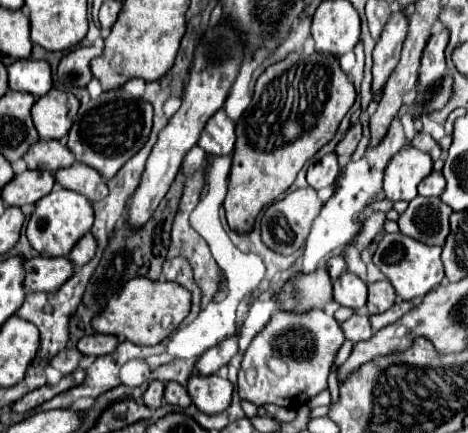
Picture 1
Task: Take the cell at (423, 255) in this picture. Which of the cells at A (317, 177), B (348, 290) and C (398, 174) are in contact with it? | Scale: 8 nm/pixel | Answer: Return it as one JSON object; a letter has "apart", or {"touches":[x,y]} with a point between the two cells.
{"A":"apart","B":"apart","C":"apart"}

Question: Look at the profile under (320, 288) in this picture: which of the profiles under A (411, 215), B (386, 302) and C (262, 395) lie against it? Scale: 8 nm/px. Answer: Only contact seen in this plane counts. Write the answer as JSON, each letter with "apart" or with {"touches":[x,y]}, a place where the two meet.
{"A":"apart","B":"apart","C":{"touches":[302,311]}}

